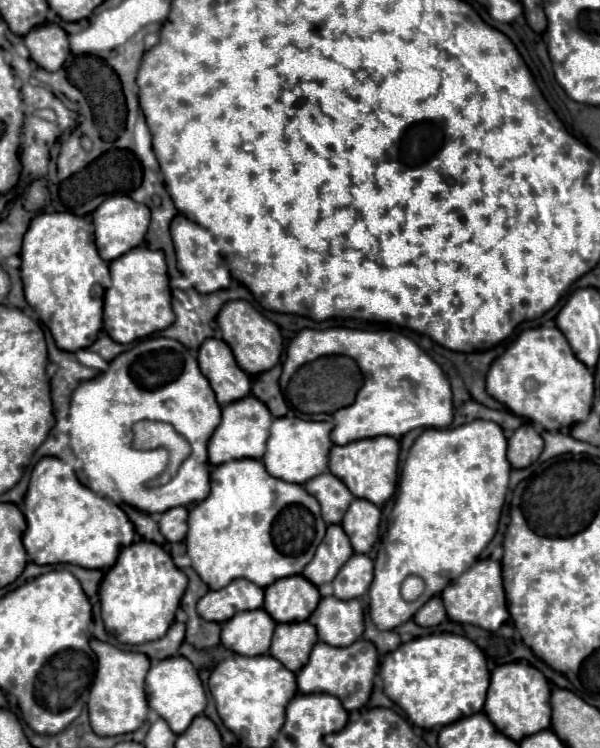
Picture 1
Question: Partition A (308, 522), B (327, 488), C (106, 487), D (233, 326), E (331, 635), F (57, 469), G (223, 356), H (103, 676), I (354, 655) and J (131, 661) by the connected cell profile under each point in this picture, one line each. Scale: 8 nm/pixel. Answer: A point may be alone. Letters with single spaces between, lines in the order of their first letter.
A
B
C
D
E
F
G
H J
I

